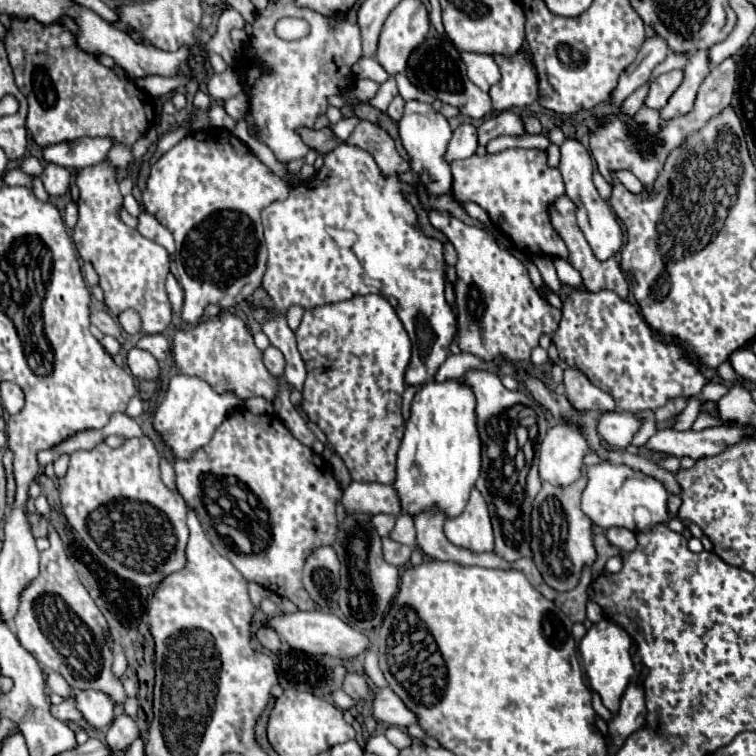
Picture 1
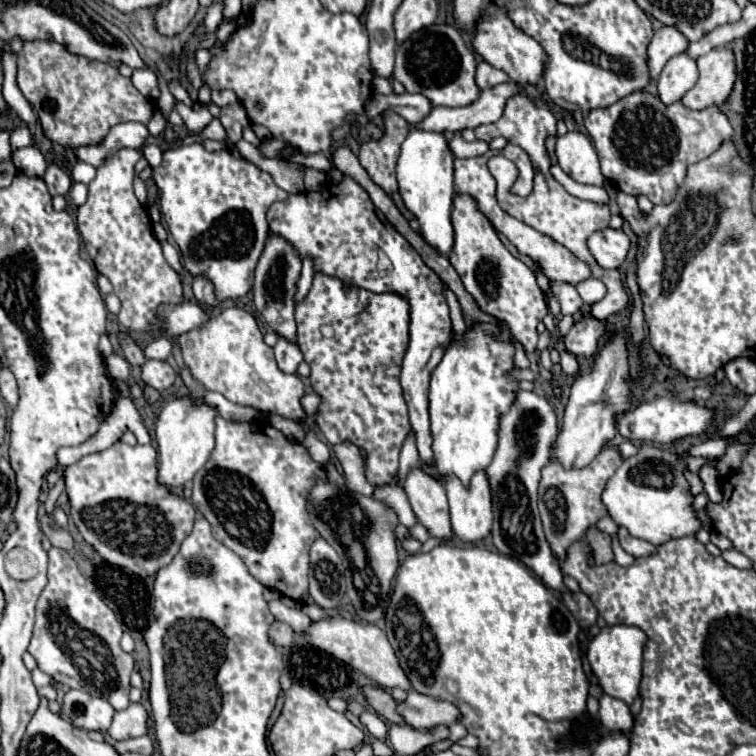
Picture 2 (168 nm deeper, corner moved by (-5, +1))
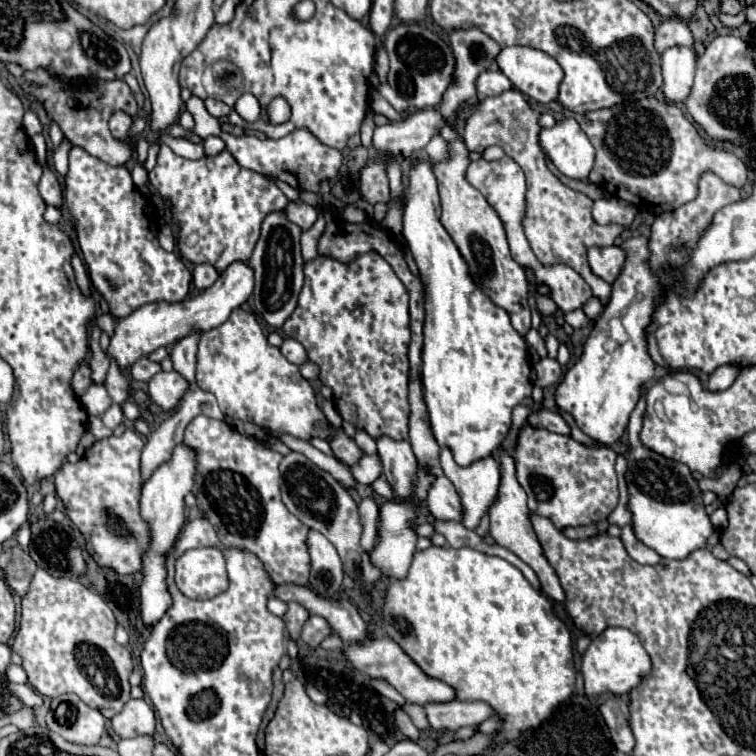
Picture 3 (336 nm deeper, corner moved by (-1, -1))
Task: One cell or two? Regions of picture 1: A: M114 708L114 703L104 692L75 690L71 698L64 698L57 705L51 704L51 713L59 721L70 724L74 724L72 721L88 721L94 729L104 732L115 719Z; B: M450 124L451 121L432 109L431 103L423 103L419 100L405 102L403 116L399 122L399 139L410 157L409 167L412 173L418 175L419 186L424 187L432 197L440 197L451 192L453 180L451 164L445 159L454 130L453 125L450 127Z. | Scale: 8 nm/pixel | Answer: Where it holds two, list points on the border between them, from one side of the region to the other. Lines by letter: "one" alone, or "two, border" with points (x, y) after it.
A: two, border (72, 697), (73, 703), (83, 720)
B: one

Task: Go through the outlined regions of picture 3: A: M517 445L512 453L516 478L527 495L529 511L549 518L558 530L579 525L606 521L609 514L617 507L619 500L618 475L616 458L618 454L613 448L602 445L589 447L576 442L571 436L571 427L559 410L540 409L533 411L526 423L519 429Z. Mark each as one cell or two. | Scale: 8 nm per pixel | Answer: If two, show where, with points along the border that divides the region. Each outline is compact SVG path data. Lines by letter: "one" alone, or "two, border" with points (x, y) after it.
A: two, border (526, 423), (548, 428), (569, 435)

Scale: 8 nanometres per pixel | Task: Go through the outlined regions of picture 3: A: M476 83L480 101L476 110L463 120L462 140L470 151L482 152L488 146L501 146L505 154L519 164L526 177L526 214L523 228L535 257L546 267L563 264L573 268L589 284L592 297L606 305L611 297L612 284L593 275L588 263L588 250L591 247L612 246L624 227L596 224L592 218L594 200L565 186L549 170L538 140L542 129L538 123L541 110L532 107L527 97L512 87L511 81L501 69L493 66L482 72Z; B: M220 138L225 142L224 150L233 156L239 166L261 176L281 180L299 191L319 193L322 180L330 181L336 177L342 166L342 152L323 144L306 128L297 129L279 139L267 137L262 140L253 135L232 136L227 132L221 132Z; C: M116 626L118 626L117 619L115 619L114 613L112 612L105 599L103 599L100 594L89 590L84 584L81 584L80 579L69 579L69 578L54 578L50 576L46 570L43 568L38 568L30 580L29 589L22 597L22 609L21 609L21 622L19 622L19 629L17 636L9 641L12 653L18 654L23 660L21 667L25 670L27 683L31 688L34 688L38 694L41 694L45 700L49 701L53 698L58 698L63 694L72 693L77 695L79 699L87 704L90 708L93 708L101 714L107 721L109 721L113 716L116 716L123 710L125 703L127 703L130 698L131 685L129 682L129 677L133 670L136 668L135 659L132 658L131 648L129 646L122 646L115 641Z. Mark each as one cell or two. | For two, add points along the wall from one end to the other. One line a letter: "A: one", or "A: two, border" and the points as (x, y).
A: two, border (512, 88), (498, 95), (487, 96), (480, 100)
B: one
C: one

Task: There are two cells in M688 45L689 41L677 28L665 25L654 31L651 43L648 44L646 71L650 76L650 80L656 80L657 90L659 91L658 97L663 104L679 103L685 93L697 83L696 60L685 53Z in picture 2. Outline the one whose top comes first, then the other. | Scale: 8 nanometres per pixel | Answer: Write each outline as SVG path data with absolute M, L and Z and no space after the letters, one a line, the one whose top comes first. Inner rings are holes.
M663 25L657 31L654 31L646 55L646 71L650 76L650 80L657 81L665 64L673 56L685 52L688 45L689 41L677 28Z
M682 52L673 56L657 79L658 97L663 104L679 103L688 90L697 83L696 60Z

